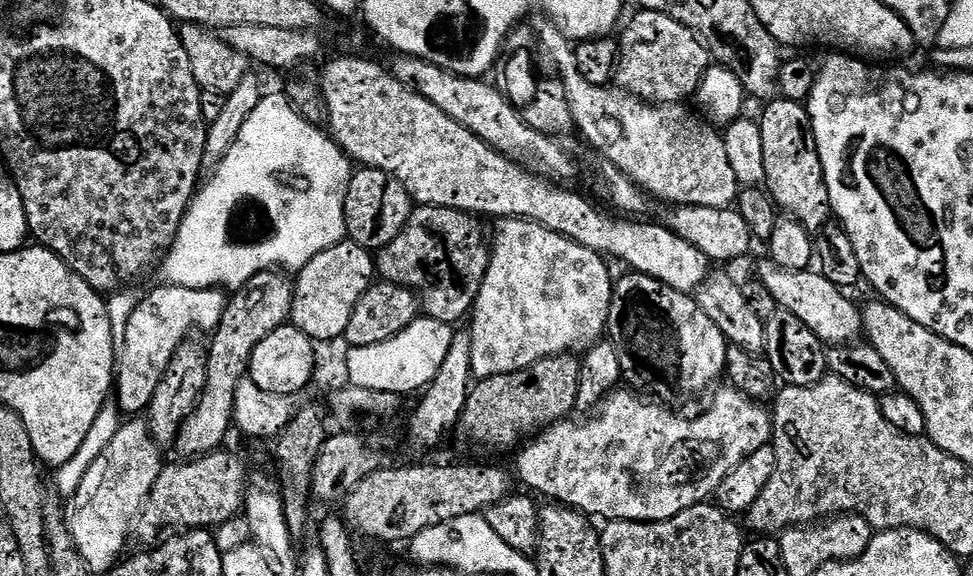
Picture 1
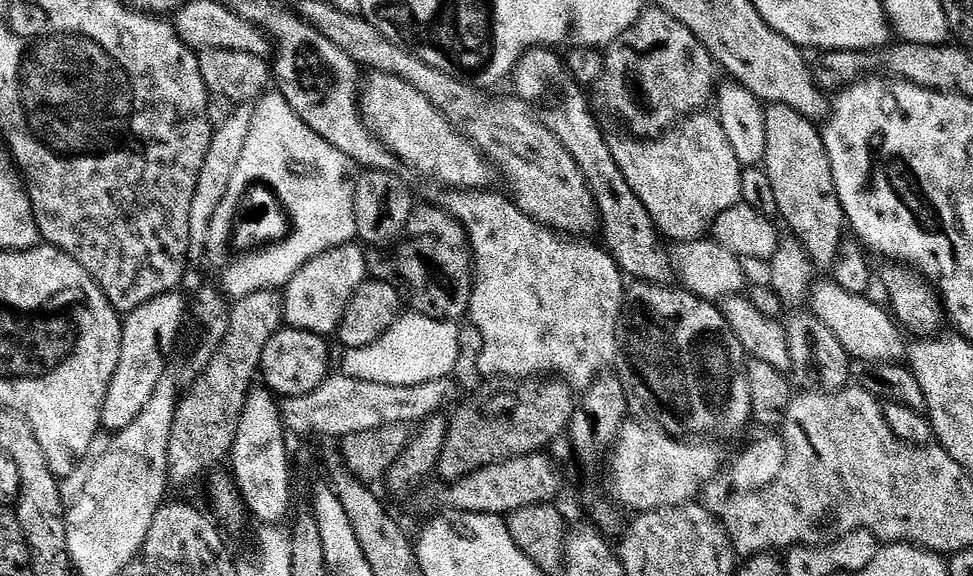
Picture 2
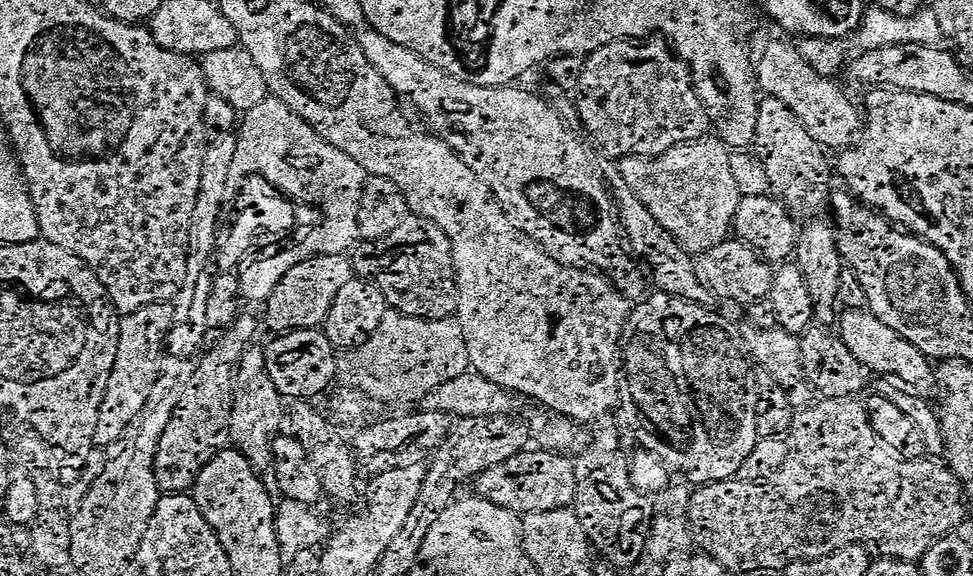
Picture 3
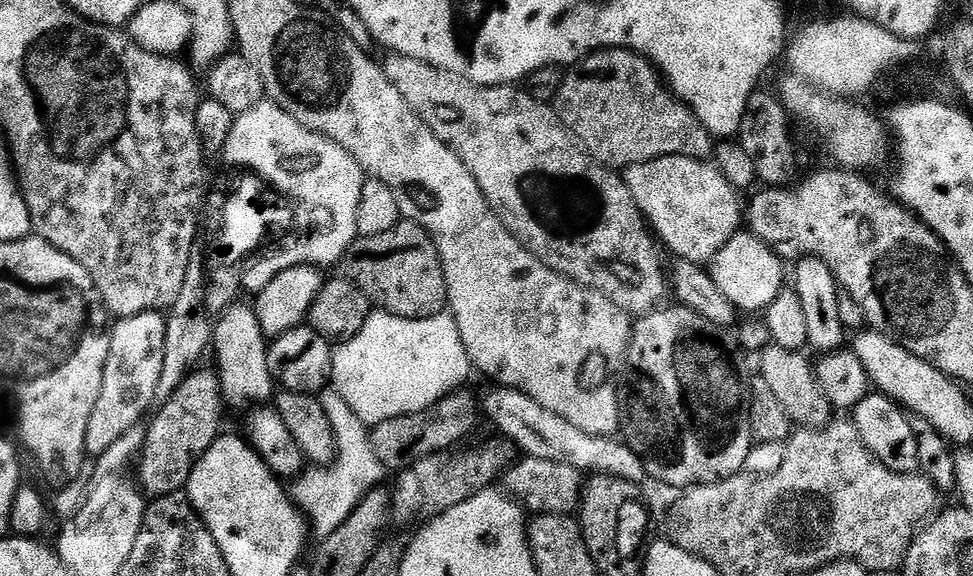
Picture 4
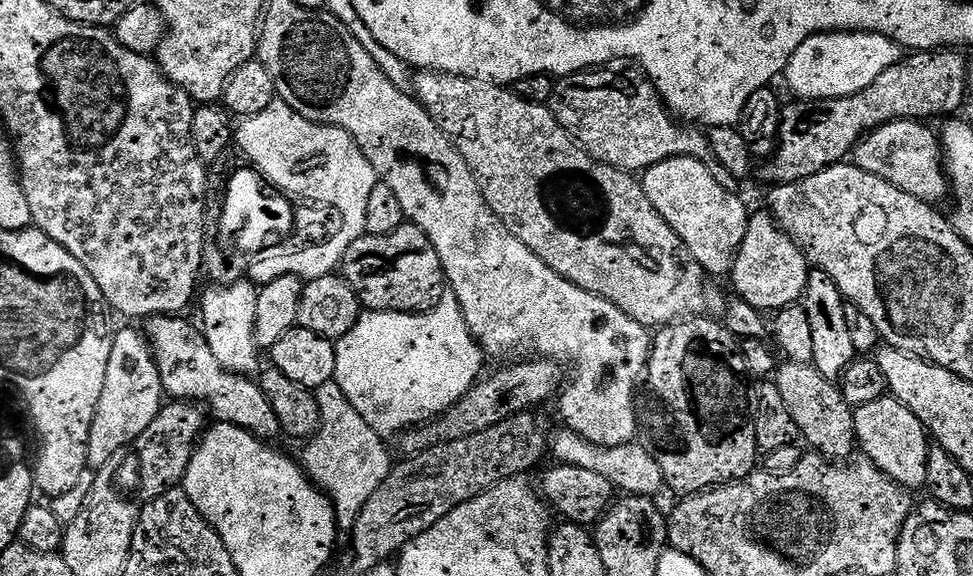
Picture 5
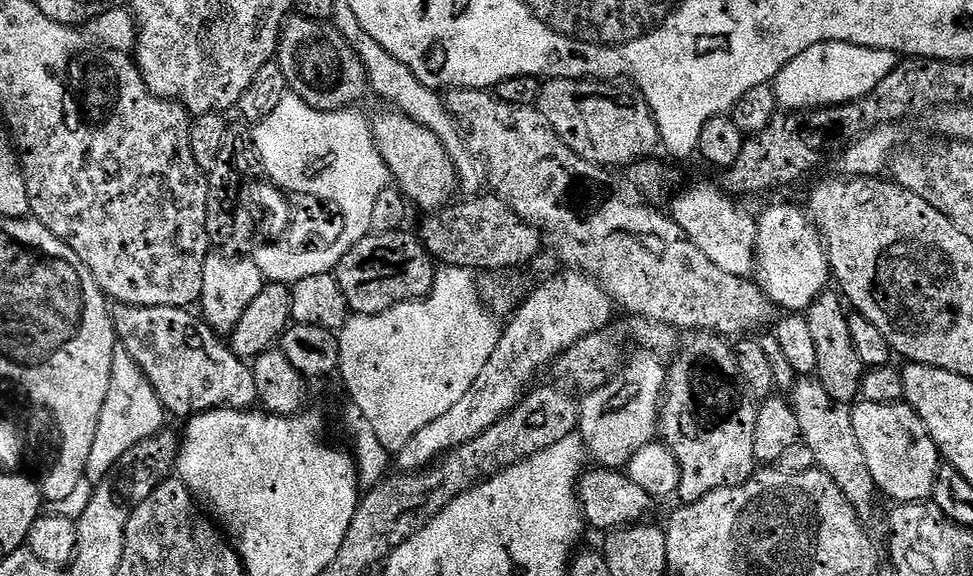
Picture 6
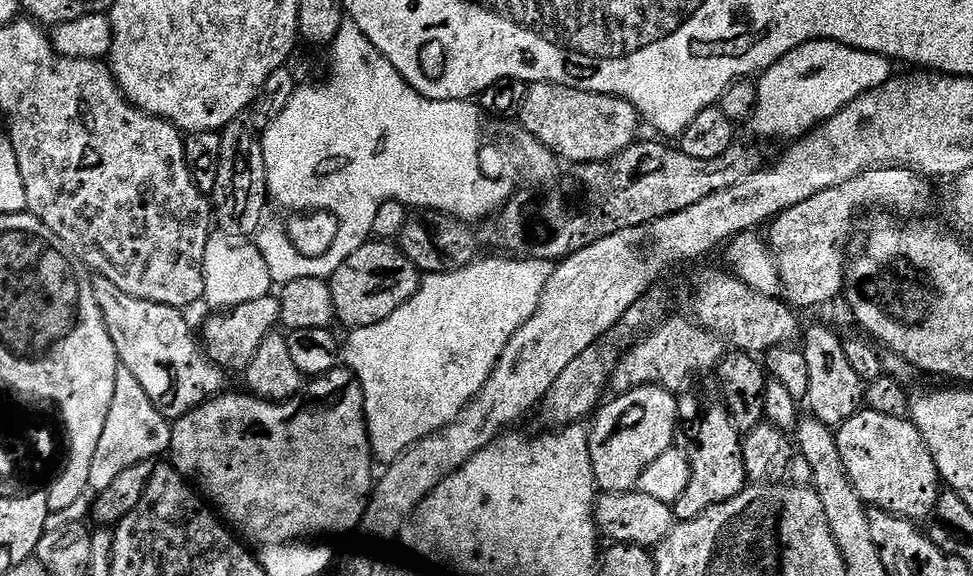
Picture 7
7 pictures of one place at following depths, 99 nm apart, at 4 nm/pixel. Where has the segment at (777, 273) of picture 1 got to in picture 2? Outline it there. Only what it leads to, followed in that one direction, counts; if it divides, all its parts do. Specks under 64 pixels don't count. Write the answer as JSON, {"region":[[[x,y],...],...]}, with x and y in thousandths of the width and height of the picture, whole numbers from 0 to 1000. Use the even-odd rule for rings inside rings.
{"region":[[[840,491],[832,507],[832,540],[842,552],[865,594],[876,625],[889,625],[895,632],[925,628],[931,618],[930,592],[925,592],[923,564],[912,533],[903,535],[891,512],[880,512],[865,503],[865,497]]]}

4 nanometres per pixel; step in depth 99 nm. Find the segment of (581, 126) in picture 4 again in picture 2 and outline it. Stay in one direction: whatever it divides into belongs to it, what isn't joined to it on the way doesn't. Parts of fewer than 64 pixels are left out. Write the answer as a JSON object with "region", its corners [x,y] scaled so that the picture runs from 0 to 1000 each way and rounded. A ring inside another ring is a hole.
{"region":[[[667,12],[658,23],[653,45],[643,52],[619,90],[620,111],[613,137],[610,181],[621,194],[634,201],[649,234],[654,240],[673,240],[690,224],[696,212],[720,193],[724,179],[729,179],[733,158],[732,95],[715,69],[715,61],[701,38],[697,38],[679,14]]]}

